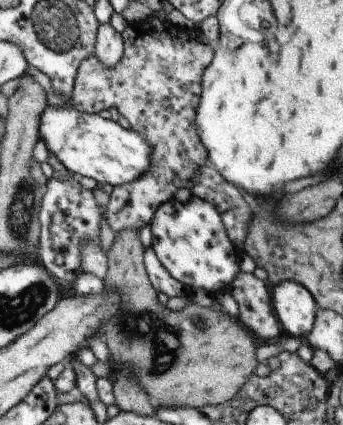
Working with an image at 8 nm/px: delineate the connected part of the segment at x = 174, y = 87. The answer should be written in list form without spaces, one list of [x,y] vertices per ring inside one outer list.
[[[150,16],[142,22],[128,23],[120,36],[123,44],[120,62],[114,68],[106,68],[94,56],[84,58],[78,66],[72,92],[70,92],[70,104],[75,110],[98,114],[102,110],[115,108],[118,115],[124,118],[124,124],[128,124],[128,128],[142,134],[152,146],[152,156],[148,162],[150,166],[140,174],[140,178],[132,180],[130,184],[114,187],[109,195],[103,215],[105,226],[112,234],[120,230],[138,232],[140,228],[149,224],[160,204],[171,200],[180,188],[189,189],[194,182],[197,182],[196,170],[200,166],[206,166],[206,150],[196,136],[194,110],[198,106],[200,76],[213,56],[213,47],[204,42],[198,42],[198,35],[194,29],[184,30],[171,25],[164,19],[158,20],[156,17]]]

